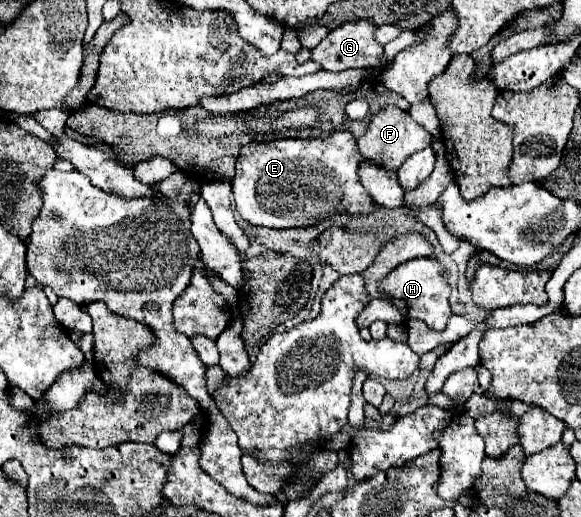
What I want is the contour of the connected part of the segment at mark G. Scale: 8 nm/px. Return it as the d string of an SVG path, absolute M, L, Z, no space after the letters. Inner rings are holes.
M366 20L346 22L330 30L328 36L316 48L312 48L310 58L330 72L340 72L348 68L382 68L382 46L378 46L378 42L374 40L374 30L376 26L368 24Z

